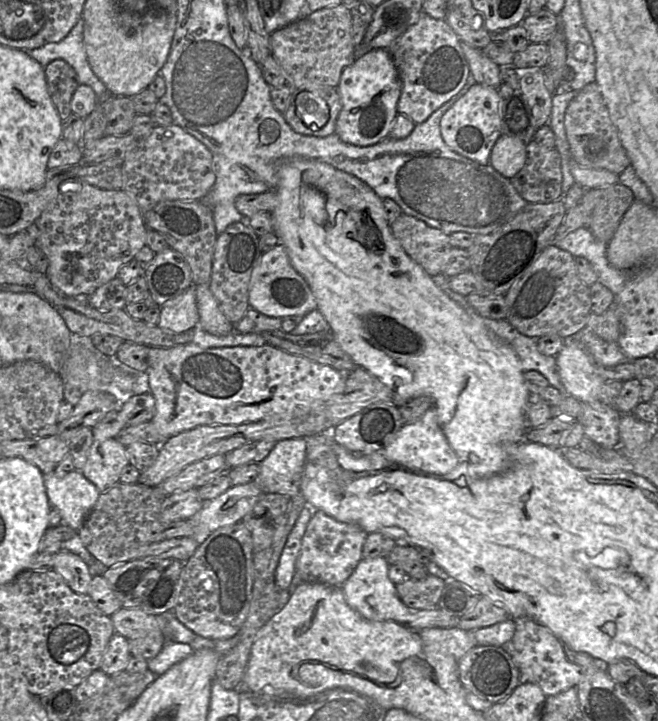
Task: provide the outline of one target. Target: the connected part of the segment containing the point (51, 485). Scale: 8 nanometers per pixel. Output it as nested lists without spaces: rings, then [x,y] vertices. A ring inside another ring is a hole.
[[[71,471],[63,477],[55,473],[44,475],[47,496],[52,506],[60,510],[61,524],[78,530],[100,496],[100,491],[81,471]]]

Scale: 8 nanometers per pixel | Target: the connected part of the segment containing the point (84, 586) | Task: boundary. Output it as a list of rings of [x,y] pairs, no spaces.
[[[60,549],[53,555],[52,569],[63,577],[74,592],[87,595],[93,577],[89,572],[89,566],[67,549]]]

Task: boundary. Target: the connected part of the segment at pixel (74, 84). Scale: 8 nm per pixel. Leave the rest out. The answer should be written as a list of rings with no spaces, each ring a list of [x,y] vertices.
[[[57,59],[45,68],[45,77],[51,101],[64,122],[71,115],[71,99],[79,86],[77,74],[67,62]]]

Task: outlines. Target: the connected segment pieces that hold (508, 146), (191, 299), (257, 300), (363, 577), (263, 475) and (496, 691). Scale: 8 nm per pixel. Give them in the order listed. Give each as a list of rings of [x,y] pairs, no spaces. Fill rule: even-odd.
[[[502,134],[492,148],[489,164],[510,180],[524,167],[526,159],[526,143]]]
[[[192,285],[181,295],[162,305],[158,326],[182,333],[197,327],[198,322],[196,289],[195,285]]]
[[[277,244],[261,255],[249,282],[250,308],[271,317],[305,316],[317,310],[316,299],[306,280],[293,268],[286,248]]]
[[[362,558],[349,578],[342,585],[347,604],[363,618],[370,621],[393,621],[409,629],[419,631],[426,628],[455,628],[460,618],[439,608],[411,610],[399,598],[396,585],[389,579],[390,564],[385,558]]]
[[[291,438],[277,441],[268,456],[259,464],[259,473],[254,482],[264,493],[276,493],[295,497],[300,492],[300,481],[306,462],[306,440]]]
[[[476,645],[458,660],[459,679],[466,689],[492,704],[508,698],[520,684],[520,672],[506,648]]]

